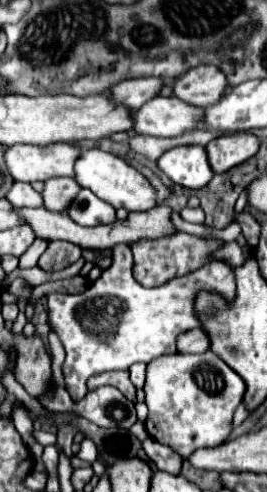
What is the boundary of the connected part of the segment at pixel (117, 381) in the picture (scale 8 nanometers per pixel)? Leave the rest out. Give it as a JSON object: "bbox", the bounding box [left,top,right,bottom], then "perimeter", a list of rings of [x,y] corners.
{"bbox":[87,371,135,401],"perimeter":[[[107,371],[107,373],[101,373],[101,375],[93,375],[93,377],[87,381],[87,387],[89,387],[89,389],[97,389],[97,387],[103,387],[103,385],[113,385],[113,387],[117,387],[129,401],[135,401],[135,387],[133,387],[133,383],[129,381],[129,373],[127,373],[127,371]]]}

